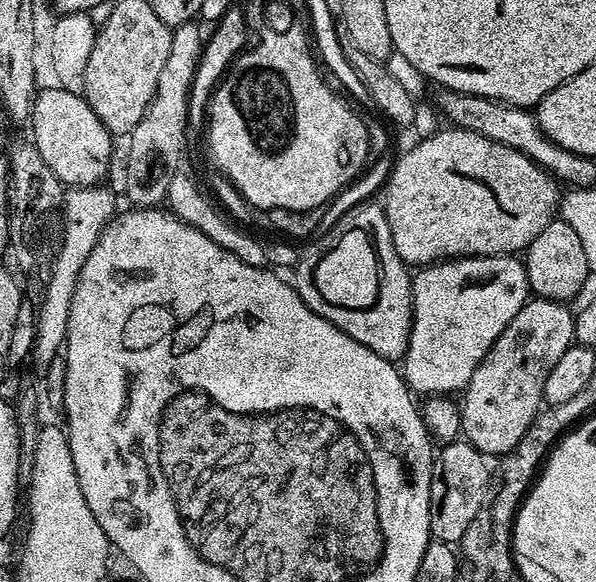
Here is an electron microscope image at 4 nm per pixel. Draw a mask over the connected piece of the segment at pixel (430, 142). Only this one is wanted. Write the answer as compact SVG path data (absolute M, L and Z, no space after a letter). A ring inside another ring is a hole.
M446 128L423 138L412 150L407 150L395 162L391 175L387 178L387 187L383 190L381 205L387 214L389 232L393 236L393 248L397 256L411 268L431 266L434 262L442 262L449 258L484 258L485 256L501 256L502 254L518 255L526 251L527 247L537 240L537 235L546 226L556 221L561 201L561 186L555 175L548 174L543 167L536 164L529 156L501 144L497 140L489 140L489 136L481 136L472 130L460 130L458 128Z

